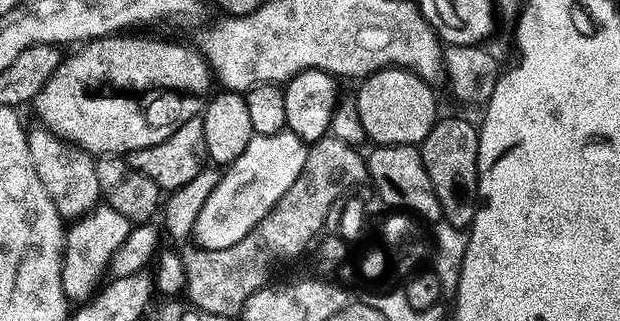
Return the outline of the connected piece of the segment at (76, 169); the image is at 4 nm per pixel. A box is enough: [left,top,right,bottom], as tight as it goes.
[28,128,101,218]

